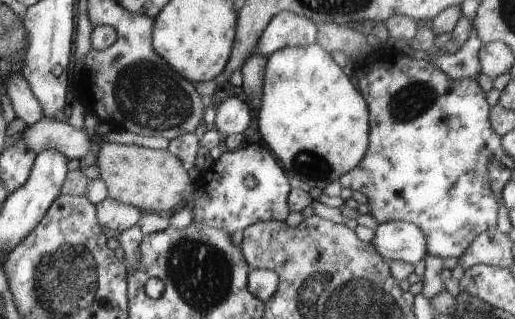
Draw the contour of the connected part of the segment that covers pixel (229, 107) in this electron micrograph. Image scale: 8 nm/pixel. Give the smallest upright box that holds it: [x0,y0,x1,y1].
[215,98,253,136]

